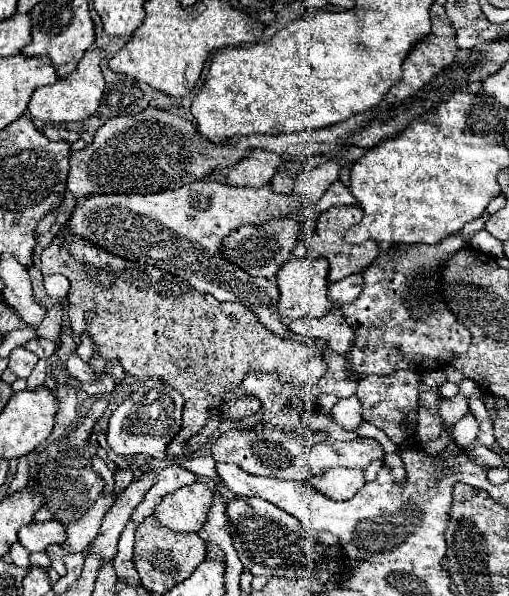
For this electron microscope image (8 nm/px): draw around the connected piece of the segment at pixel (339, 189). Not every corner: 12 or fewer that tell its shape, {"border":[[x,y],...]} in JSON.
{"border":[[341,181],[325,191],[319,211],[351,205],[357,199]]}

